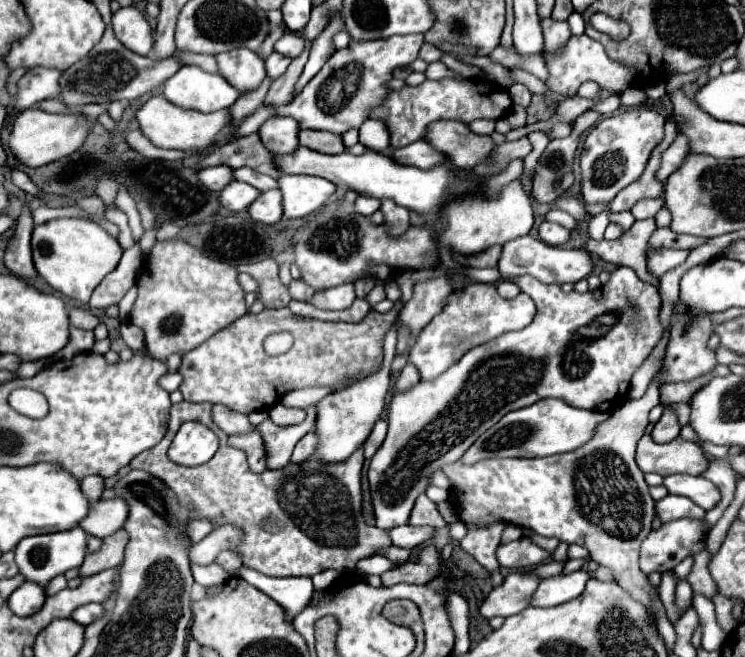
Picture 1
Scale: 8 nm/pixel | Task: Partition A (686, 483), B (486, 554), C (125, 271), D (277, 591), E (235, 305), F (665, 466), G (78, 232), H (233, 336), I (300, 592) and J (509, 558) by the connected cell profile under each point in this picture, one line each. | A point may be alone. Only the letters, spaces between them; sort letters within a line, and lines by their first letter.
A
B
C
D I
E
F
G
H
J

